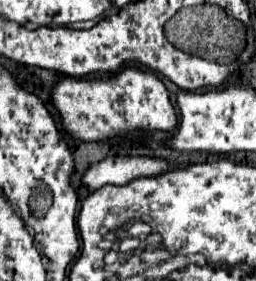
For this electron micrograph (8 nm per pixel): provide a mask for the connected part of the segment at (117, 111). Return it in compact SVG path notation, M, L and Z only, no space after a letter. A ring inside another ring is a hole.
M126 67L124 71L112 75L110 79L74 79L60 77L52 87L52 105L56 107L64 131L80 141L102 141L126 135L130 131L172 131L176 129L176 109L170 101L170 93L160 77L152 71L140 71L136 67Z

